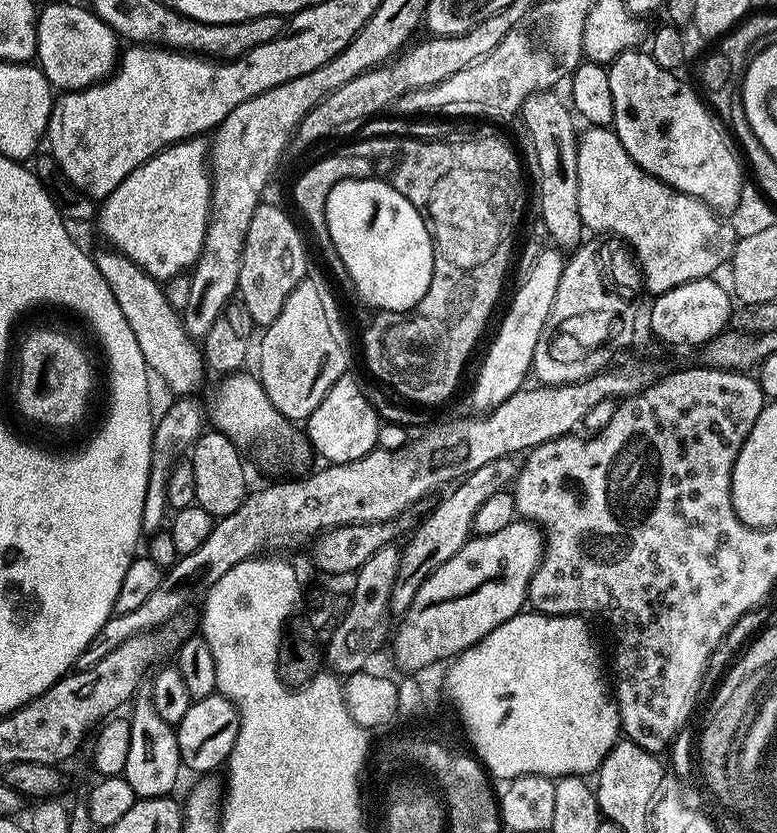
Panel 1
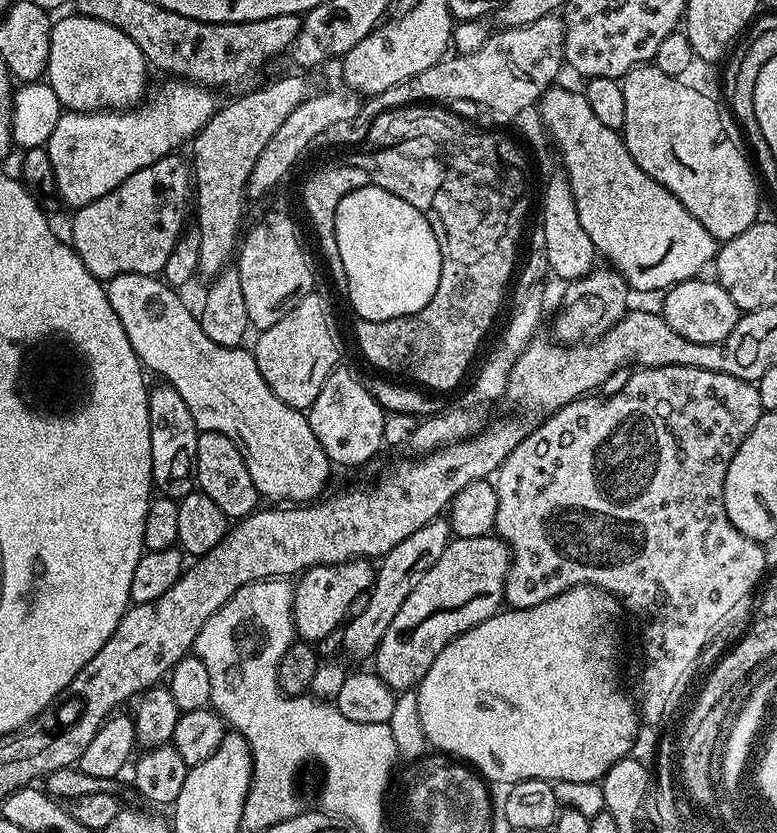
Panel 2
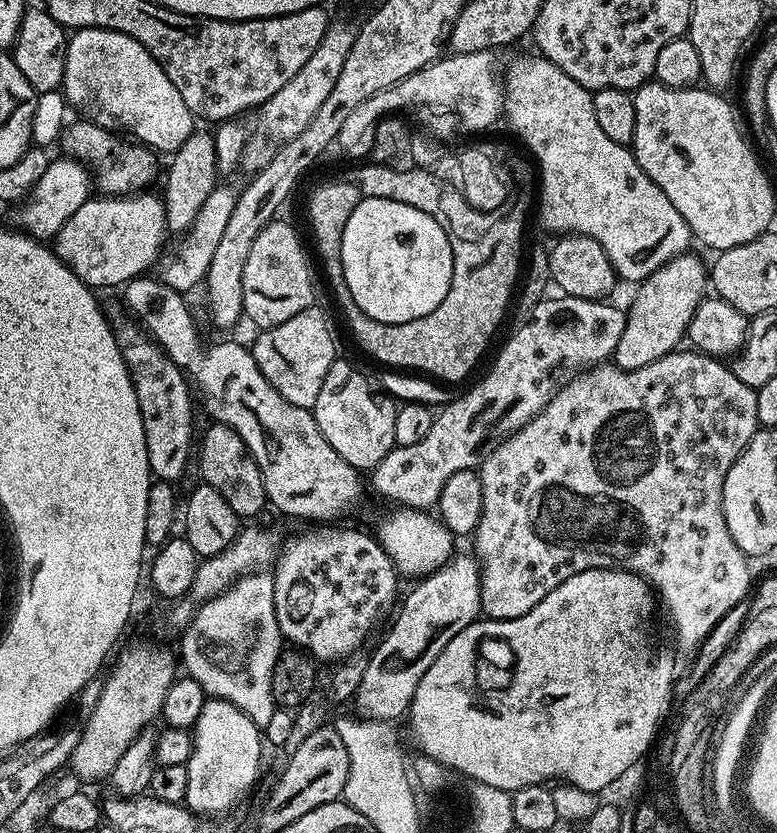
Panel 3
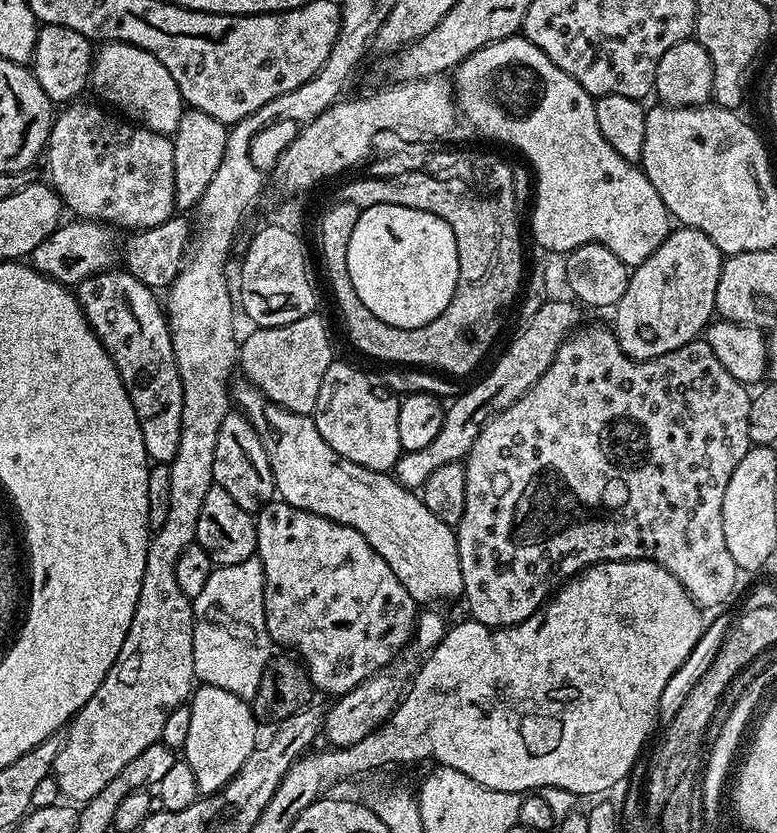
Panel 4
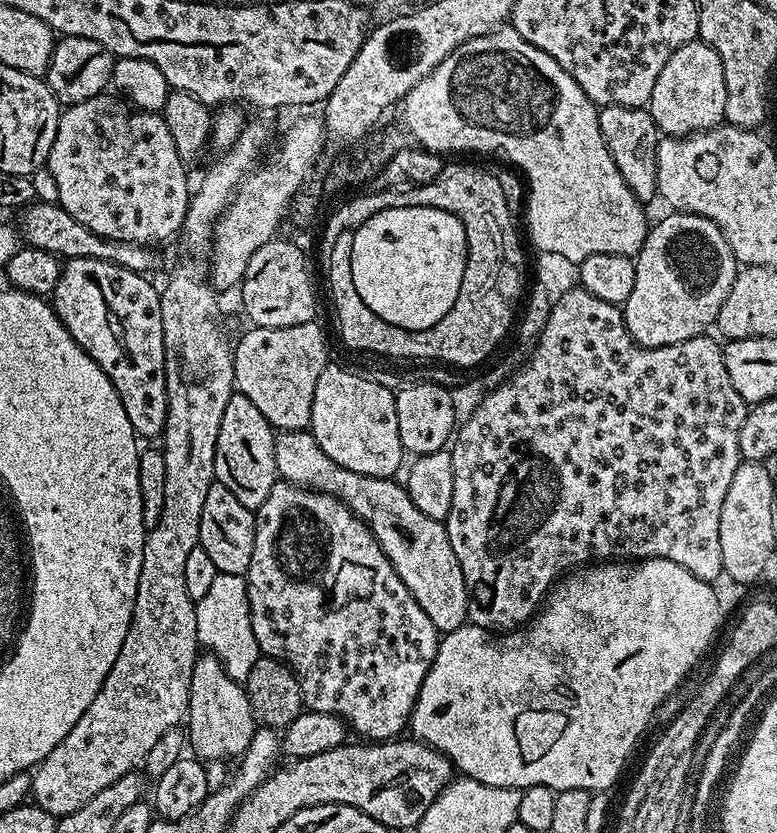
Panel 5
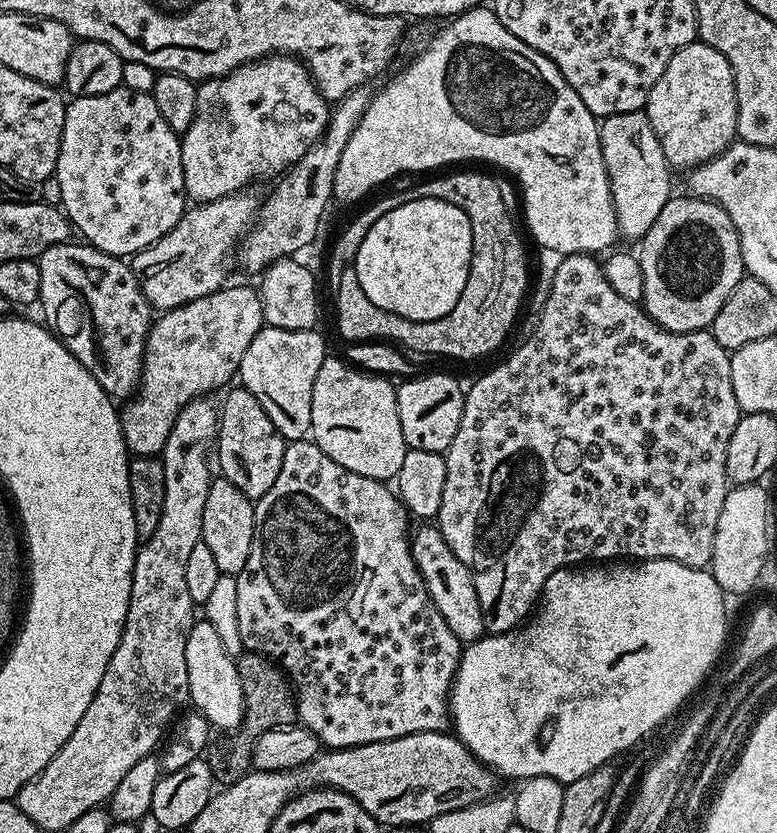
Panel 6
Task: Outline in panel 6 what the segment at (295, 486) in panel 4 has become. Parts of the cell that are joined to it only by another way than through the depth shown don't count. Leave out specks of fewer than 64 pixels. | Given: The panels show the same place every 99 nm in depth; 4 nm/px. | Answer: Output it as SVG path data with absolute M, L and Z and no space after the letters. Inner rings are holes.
M420 526L417 532L415 529L410 543L414 562L422 574L434 606L438 606L438 614L446 618L446 626L454 630L454 634L461 642L479 640L485 635L484 619L482 606L478 602L478 590L474 590L472 571L456 557L454 550L450 550L446 538L442 538L439 527Z

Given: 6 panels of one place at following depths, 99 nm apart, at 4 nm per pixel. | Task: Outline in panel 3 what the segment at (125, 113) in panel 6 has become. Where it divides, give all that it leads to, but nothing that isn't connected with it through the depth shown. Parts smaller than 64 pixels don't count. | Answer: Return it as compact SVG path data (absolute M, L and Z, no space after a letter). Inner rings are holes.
M80 118L77 124L69 123L63 130L62 145L69 157L80 161L90 169L94 184L106 196L134 196L138 192L151 189L152 183L162 172L162 164L156 161L157 153L139 142L127 144L115 131L93 124L91 120Z

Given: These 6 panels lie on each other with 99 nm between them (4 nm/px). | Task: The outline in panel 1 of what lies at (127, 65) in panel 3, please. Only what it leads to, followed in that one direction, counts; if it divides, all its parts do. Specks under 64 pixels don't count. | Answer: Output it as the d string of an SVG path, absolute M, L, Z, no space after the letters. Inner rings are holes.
M68 2L43 5L37 13L36 33L36 62L53 89L80 91L100 83L115 71L120 53L119 39L113 29L85 5Z

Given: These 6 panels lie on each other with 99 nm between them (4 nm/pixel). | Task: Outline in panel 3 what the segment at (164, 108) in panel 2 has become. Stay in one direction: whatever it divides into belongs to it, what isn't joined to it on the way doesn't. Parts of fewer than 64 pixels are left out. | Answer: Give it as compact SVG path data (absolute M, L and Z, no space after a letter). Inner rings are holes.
M71 158L64 160L53 159L48 165L48 169L42 178L32 188L17 207L17 212L13 214L11 223L19 231L27 232L29 236L35 236L41 242L51 241L62 230L66 218L78 210L90 198L88 191L93 191L94 184L90 179L90 172L80 161Z

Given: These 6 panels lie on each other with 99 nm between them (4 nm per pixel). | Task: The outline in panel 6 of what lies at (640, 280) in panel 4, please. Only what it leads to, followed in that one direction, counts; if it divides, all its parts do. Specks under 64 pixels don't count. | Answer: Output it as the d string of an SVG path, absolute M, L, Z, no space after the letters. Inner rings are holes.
M674 194L662 206L662 214L654 218L654 226L646 230L639 241L638 255L642 266L642 290L644 298L642 307L650 319L658 326L671 332L702 332L714 322L718 310L722 310L722 302L730 298L734 286L744 279L746 269L742 258L742 246L738 238L738 230L713 200L695 194Z

